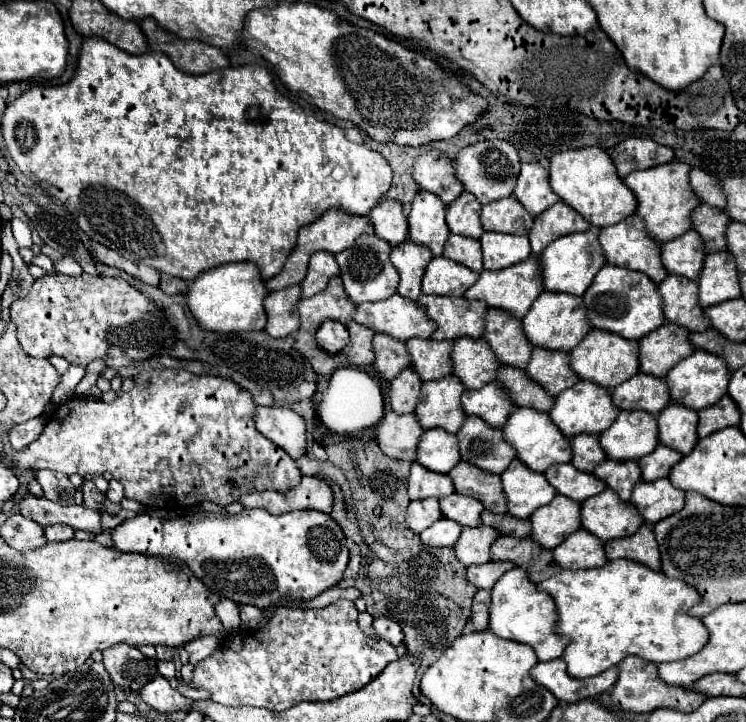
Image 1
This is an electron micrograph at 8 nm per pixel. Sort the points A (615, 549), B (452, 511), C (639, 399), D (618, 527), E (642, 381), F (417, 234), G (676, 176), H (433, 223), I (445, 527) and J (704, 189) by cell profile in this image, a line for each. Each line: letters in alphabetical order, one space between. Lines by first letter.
A
B
C E
D
F H
G
I
J

